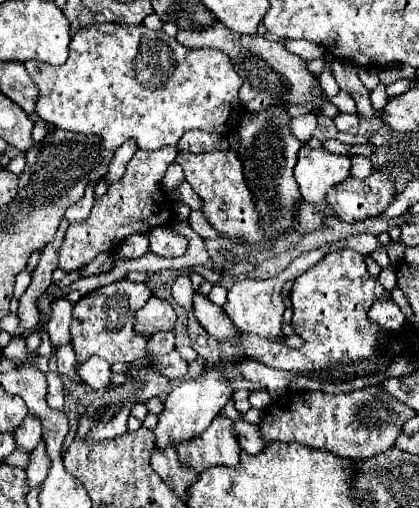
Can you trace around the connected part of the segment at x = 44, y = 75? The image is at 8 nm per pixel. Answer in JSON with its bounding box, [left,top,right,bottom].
[25,23,243,151]

